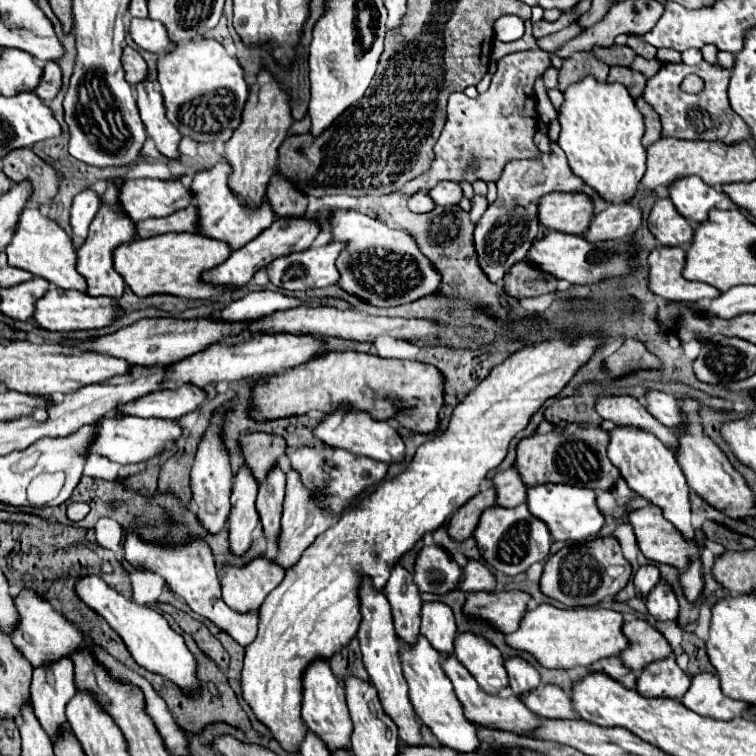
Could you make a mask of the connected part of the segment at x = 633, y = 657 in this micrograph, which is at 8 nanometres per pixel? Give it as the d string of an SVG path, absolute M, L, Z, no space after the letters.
M645 619L625 621L623 633L631 641L631 645L623 651L621 659L635 673L643 671L651 661L665 659L673 653L667 639Z

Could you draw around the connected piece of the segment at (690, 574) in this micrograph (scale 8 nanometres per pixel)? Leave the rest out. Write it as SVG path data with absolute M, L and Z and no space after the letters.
M701 559L691 561L691 565L683 571L681 575L681 585L689 601L695 601L697 595L703 591L703 581L701 581Z

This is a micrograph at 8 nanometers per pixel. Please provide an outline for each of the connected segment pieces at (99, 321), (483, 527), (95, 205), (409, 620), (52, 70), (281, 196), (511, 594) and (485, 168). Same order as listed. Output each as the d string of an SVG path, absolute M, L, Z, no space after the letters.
M51 287L35 305L35 319L39 327L49 331L77 331L77 329L101 329L111 325L121 313L119 303L113 297L91 297L79 291L65 291Z
M493 505L485 509L473 535L477 539L477 547L483 559L505 575L519 575L527 571L533 563L545 561L549 557L549 549L553 543L547 525L543 525L543 521L533 517L527 505L519 505L515 509Z
M85 189L73 199L73 209L71 209L71 227L73 235L87 237L89 223L93 221L95 213L99 209L99 195L93 189Z
M391 567L391 577L383 587L383 593L393 609L393 621L397 635L405 641L415 641L419 635L419 611L421 611L421 597L419 589L413 583L413 575L401 567Z
M47 61L45 69L43 69L43 81L39 83L39 87L35 89L35 93L43 99L43 101L53 101L57 97L57 93L61 91L63 85L63 75L61 75L61 67L55 61Z
M275 171L267 185L267 199L277 217L301 217L307 209L307 195L299 193L283 173Z
M479 591L467 593L465 613L487 619L505 635L519 629L519 619L527 613L527 603L531 595L525 591Z
M517 51L505 55L497 63L497 71L493 73L491 87L481 93L477 99L469 99L465 93L455 91L447 103L447 123L435 145L435 161L431 169L409 181L401 193L413 195L419 189L431 189L439 181L497 181L505 163L521 157L535 157L539 149L533 143L533 135L537 131L537 111L535 111L535 95L533 81L539 73L543 73L551 63L549 53L537 51Z

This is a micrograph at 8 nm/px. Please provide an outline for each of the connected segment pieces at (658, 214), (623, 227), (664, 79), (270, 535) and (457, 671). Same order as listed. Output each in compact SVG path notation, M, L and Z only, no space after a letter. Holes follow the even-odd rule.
M671 199L655 201L649 213L649 231L669 247L687 247L693 241L693 227L675 209Z
M631 203L609 205L605 211L597 213L583 235L587 241L605 241L605 239L621 239L633 235L643 221L643 211Z
M701 61L699 65L693 65L693 67L685 63L663 63L661 69L647 81L643 97L661 115L665 137L721 141L727 145L737 141L751 141L749 127L731 109L727 101L727 83L729 83L729 69L721 65L711 65L707 61ZM689 73L695 73L705 81L705 89L701 95L687 95L679 89L683 77Z
M275 465L267 479L259 485L257 495L257 511L263 525L263 533L267 539L277 541L281 533L281 511L283 511L283 497L285 497L285 473L279 465Z
M455 655L451 657L443 657L441 661L441 667L445 671L445 675L449 677L449 681L453 683L453 689L455 689L455 695L457 699L463 703L463 713L469 721L473 723L481 723L481 725L489 725L489 727L497 727L497 729L505 729L505 731L511 731L515 735L523 735L531 729L537 727L539 723L539 717L535 713L531 713L521 701L519 697L509 697L509 699L501 699L497 695L489 695L485 693L477 681L471 677L471 673L457 661Z

